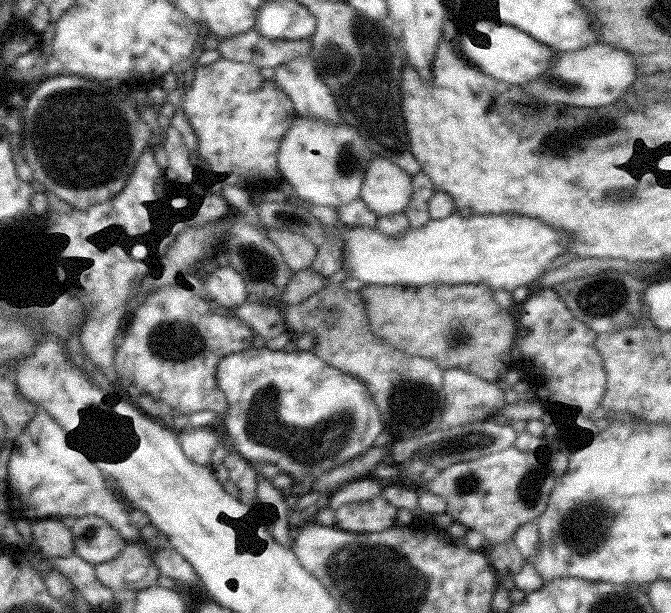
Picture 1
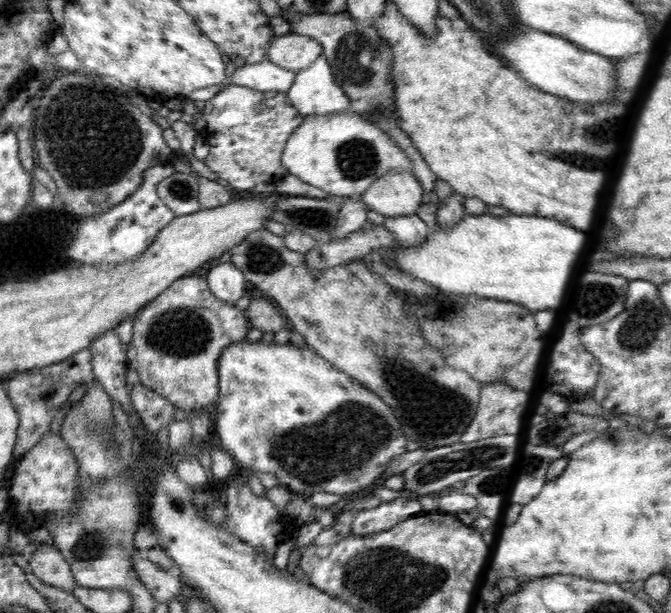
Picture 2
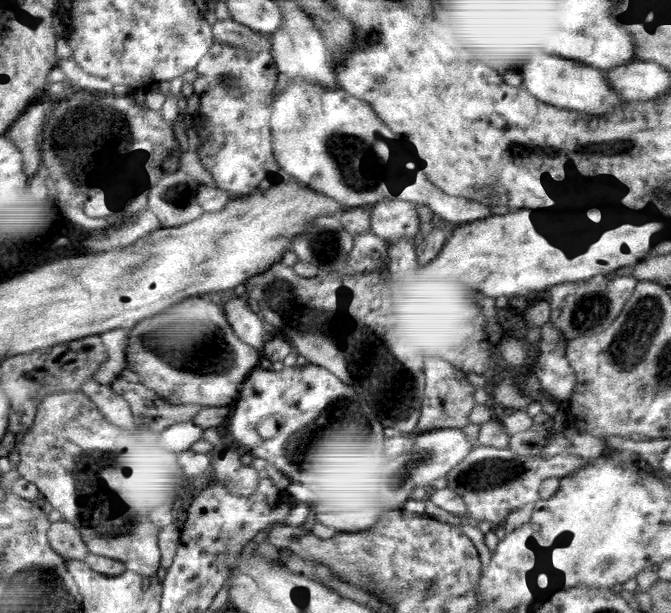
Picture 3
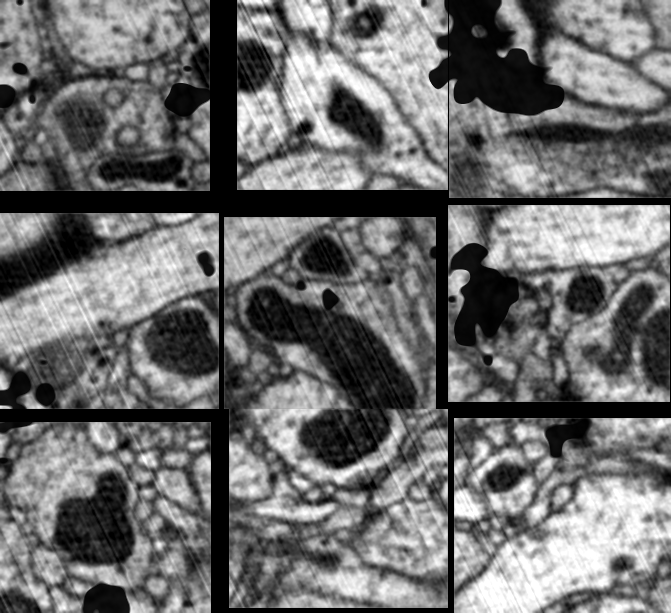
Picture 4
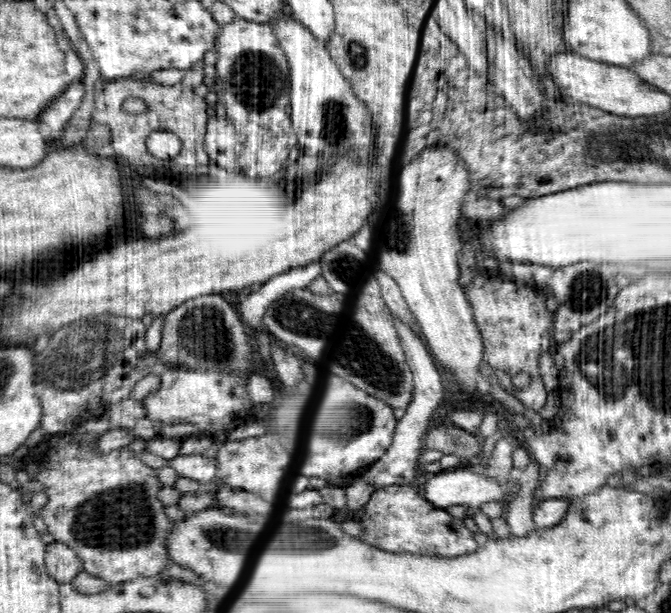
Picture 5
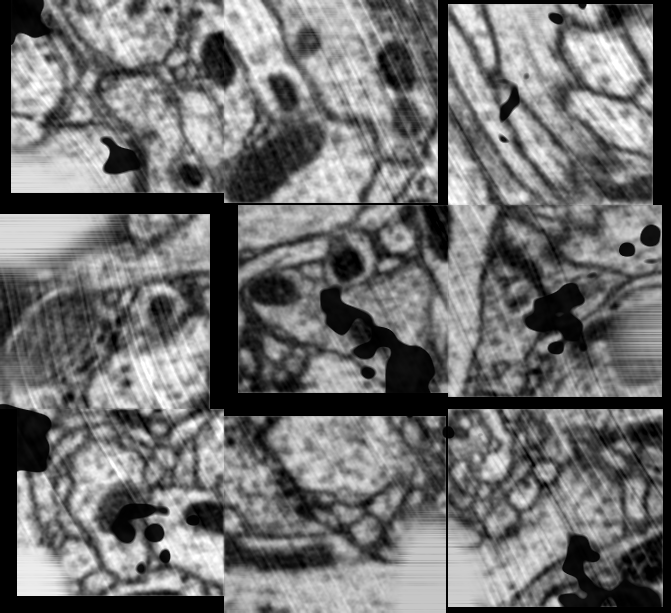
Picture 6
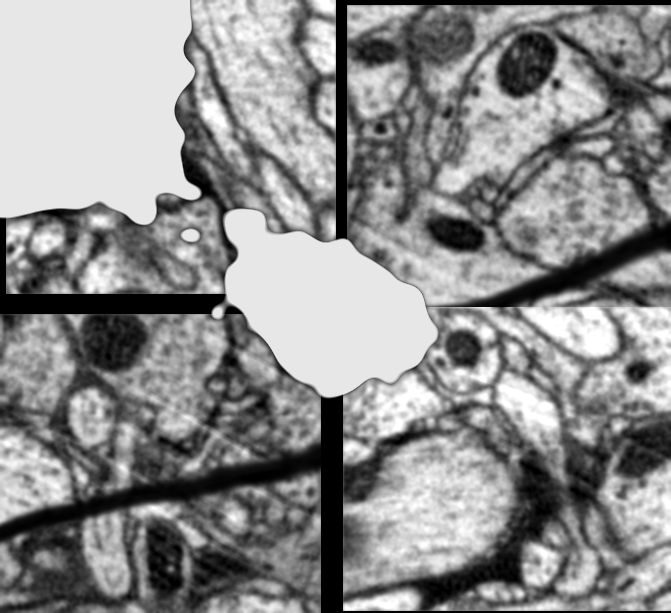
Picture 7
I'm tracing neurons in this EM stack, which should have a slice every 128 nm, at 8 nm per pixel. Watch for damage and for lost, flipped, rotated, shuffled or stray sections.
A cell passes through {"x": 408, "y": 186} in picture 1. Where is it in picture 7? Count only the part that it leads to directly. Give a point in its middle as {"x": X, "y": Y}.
{"x": 51, "y": 234}

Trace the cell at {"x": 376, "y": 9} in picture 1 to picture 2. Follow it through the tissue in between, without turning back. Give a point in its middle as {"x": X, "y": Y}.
{"x": 364, "y": 0}

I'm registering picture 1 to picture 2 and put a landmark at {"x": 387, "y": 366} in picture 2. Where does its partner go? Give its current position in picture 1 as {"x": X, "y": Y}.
{"x": 367, "y": 352}

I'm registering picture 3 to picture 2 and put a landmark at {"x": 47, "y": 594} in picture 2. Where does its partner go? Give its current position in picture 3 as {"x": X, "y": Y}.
{"x": 64, "y": 562}

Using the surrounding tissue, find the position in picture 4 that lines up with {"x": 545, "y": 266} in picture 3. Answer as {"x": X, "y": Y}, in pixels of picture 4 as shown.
{"x": 539, "y": 255}

